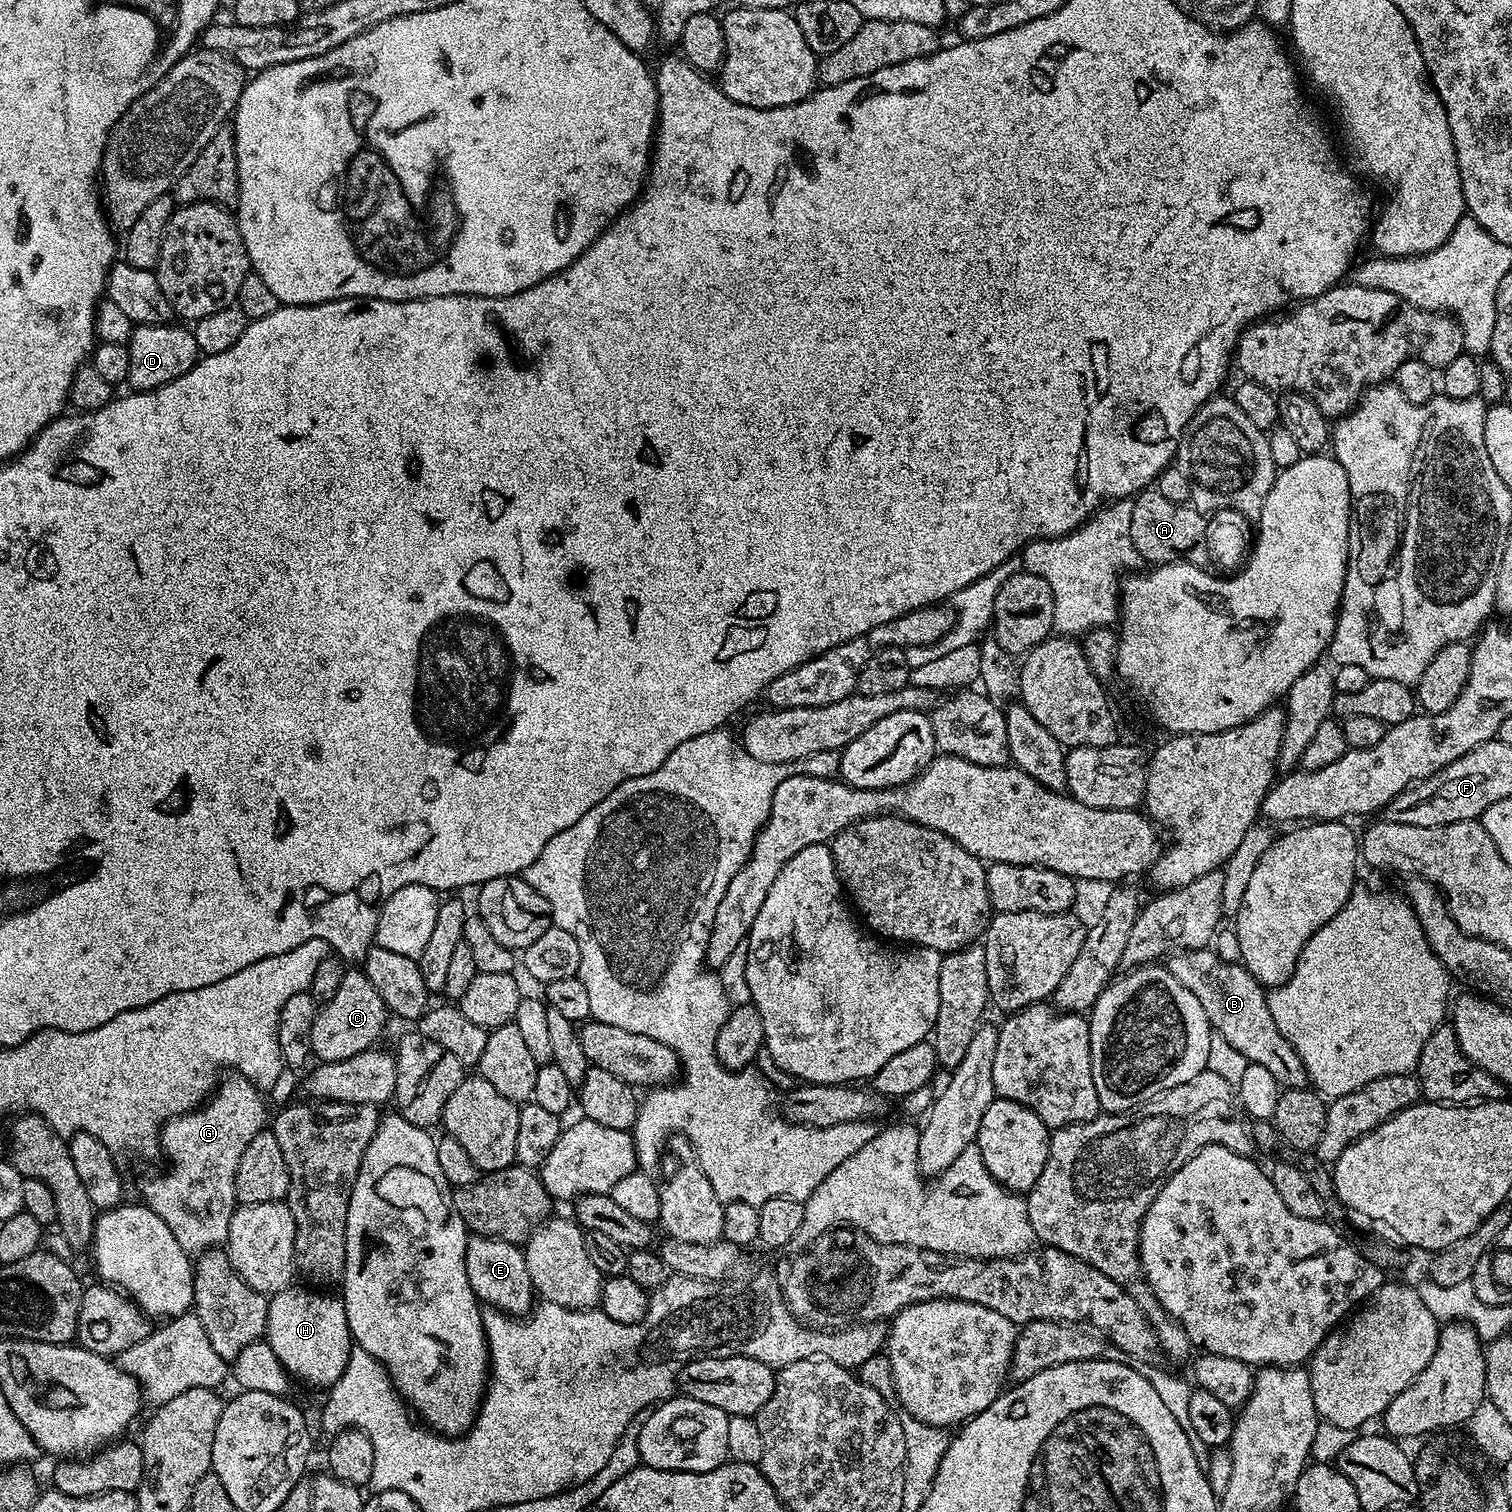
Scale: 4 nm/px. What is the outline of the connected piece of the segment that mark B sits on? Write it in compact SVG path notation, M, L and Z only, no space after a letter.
M1211 947L1186 948L1171 953L1167 957L1166 967L1170 974L1174 974L1174 978L1178 978L1178 982L1182 982L1182 986L1186 986L1186 990L1190 990L1190 994L1194 994L1194 998L1198 998L1202 1010L1206 1010L1206 1018L1212 1023L1213 1033L1234 1046L1234 1049L1245 1056L1249 1064L1257 1063L1258 1066L1267 1069L1284 1088L1309 1087L1310 1081L1306 1074L1306 1066L1302 1066L1302 1058L1298 1058L1290 1042L1286 1042L1278 1026L1274 1026L1274 1018L1270 1018L1265 985L1259 984L1243 963L1223 960Z

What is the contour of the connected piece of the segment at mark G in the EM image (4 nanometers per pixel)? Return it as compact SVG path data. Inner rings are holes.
M228 1074L217 1083L214 1091L198 1108L185 1112L182 1116L174 1116L160 1130L160 1147L163 1155L168 1155L169 1168L152 1176L140 1192L143 1203L147 1204L166 1226L178 1238L178 1246L189 1254L199 1254L210 1248L220 1248L227 1241L230 1230L230 1218L238 1207L236 1202L236 1175L238 1162L242 1162L242 1154L259 1132L265 1131L270 1120L270 1111L264 1105L261 1089L239 1074Z

